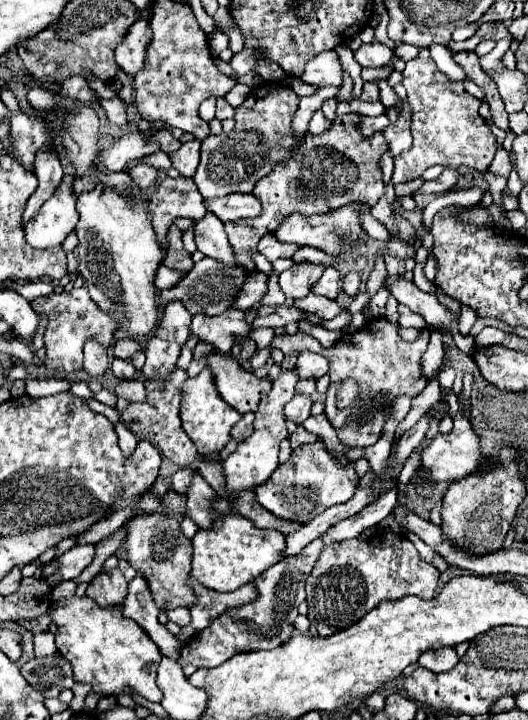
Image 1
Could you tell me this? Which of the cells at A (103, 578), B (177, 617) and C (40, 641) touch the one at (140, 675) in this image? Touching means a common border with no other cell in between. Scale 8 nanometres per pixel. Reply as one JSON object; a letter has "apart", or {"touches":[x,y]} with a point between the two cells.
{"A":{"touches":[99,605]},"B":"apart","C":{"touches":[55,644]}}

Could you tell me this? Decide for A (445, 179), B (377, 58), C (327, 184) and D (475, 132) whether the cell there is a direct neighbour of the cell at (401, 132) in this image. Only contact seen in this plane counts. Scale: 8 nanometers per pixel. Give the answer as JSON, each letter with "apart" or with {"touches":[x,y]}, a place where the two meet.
{"A":"apart","B":"apart","C":{"touches":[385,140]},"D":{"touches":[410,130]}}

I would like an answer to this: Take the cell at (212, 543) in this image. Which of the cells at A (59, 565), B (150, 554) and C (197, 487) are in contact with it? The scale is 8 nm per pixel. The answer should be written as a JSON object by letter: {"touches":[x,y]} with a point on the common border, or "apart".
{"A":"apart","B":{"touches":[191,556]},"C":{"touches":[211,525]}}

